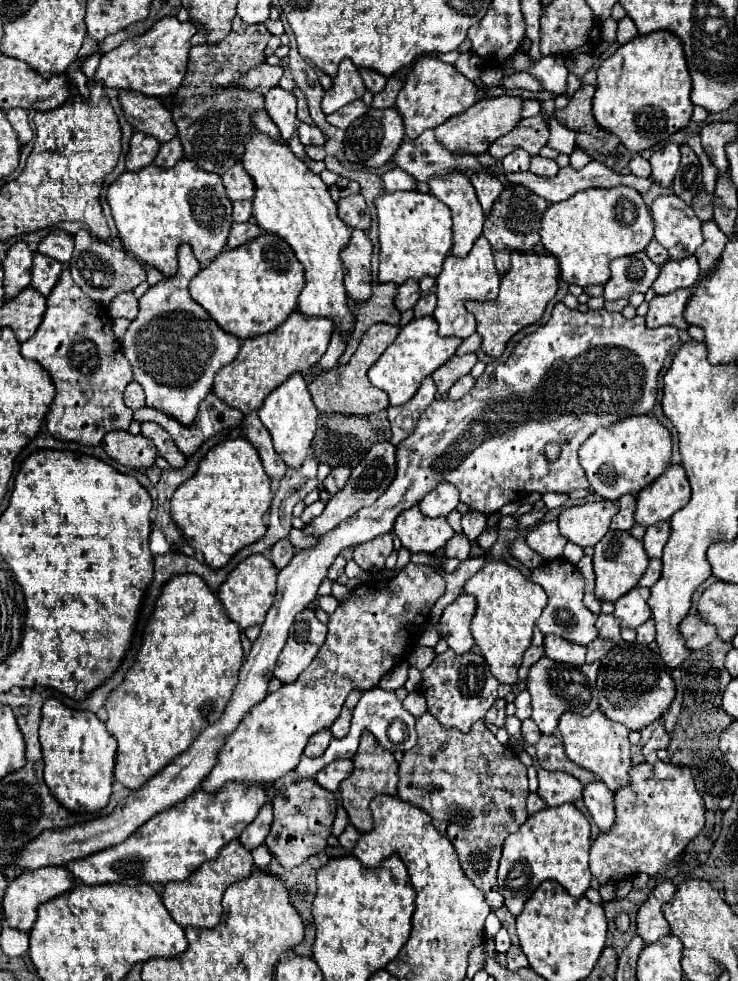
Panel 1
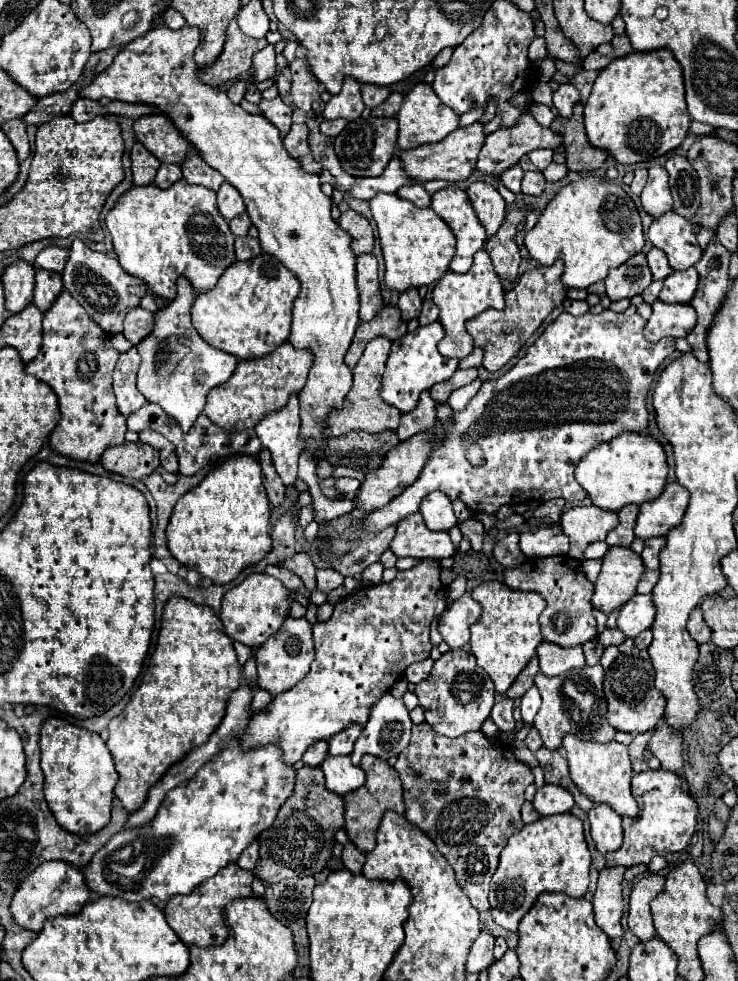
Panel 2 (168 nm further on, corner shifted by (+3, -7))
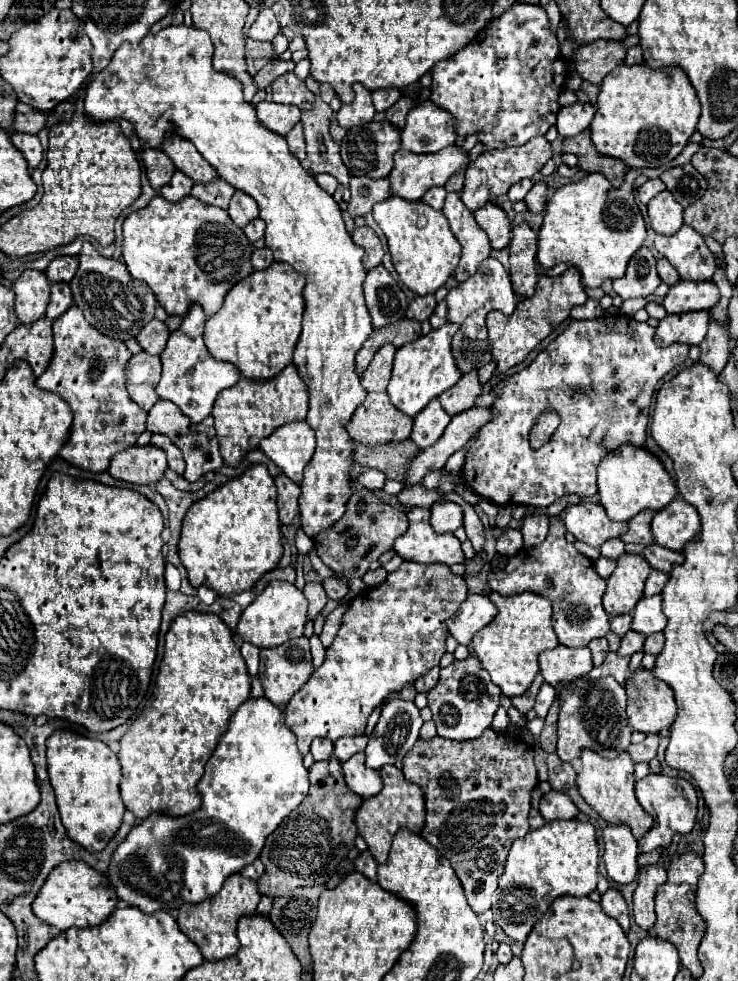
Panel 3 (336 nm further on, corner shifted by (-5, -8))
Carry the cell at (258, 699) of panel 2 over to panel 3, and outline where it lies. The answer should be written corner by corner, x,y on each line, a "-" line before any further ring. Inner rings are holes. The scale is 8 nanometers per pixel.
265,696
243,702
231,718
227,734
219,740
219,746
205,764
205,774
199,780
197,790
201,794
199,810
185,816
169,816
163,812
151,814
141,820
141,824
135,824
113,852
107,878
119,900
137,906
147,914
155,910
177,910
187,902
197,904
217,894
227,876
241,872
259,856
267,836
303,802
309,790
303,756
295,746
293,732
285,726
283,710
271,704

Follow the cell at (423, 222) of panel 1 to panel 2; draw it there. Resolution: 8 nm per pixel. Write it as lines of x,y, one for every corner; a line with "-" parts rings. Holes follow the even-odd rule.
393,193
375,195
369,205
385,257
385,283
391,291
403,293
411,287
431,285
447,273
455,255
455,235
433,209
419,209

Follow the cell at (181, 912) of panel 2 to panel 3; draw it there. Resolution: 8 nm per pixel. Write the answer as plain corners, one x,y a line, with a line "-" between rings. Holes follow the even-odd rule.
233,874
225,880
217,896
211,896
209,900
203,900
201,904
183,904
179,908
177,922
181,932
199,946
205,960
221,960
225,956
229,958
239,950
237,920
245,914
255,914
259,900
261,900
261,894
257,890
257,882
241,874

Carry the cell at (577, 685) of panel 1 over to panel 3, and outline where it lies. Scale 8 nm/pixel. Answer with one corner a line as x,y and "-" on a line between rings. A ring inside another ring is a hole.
589,676
571,680
569,684
557,686
559,720
557,720
557,754
561,760
571,762
579,758
581,748
591,748
605,758
615,758
619,752
627,750
631,728
627,726
625,688
613,678
605,676
591,680

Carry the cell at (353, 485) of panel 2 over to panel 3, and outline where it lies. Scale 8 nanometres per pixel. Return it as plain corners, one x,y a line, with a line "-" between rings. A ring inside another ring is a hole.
363,470
357,478
357,484
369,490
379,490
385,484
385,474
379,470

